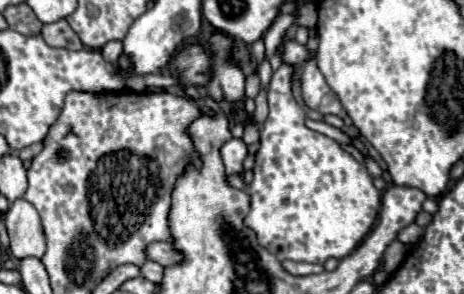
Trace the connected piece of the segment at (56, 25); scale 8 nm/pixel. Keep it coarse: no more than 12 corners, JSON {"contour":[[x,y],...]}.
{"contour":[[66,20],[42,26],[52,48],[82,50],[82,42]]}

